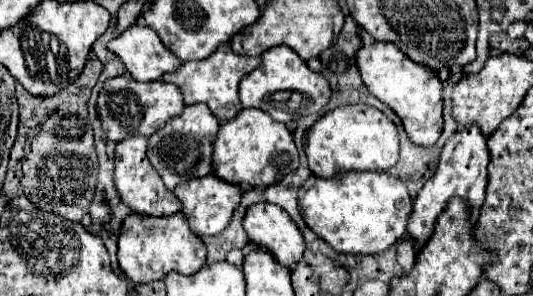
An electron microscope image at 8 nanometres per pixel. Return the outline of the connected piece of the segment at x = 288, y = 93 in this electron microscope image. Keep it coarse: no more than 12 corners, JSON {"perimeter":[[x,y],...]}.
{"perimeter":[[288,46],[240,80],[244,108],[276,122],[318,114],[332,88]]}

